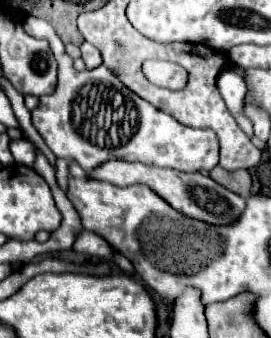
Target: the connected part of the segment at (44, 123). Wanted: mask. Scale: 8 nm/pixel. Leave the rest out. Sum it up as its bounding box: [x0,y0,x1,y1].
[23,16,218,172]

